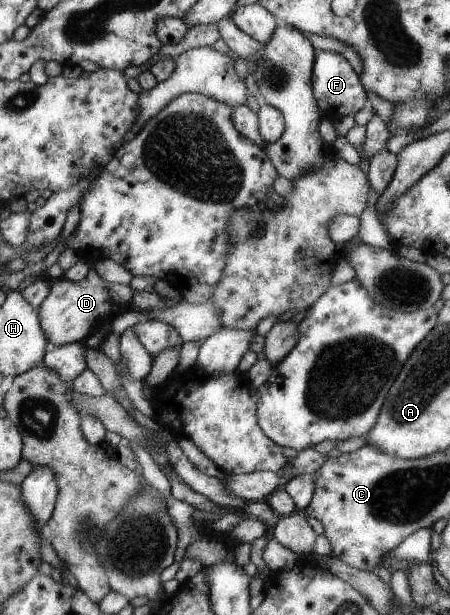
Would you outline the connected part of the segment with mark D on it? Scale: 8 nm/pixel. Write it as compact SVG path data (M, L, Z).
M89 271L78 282L59 277L50 287L47 297L38 305L40 328L46 337L46 351L67 342L84 341L93 327L112 318L109 291L95 271Z

